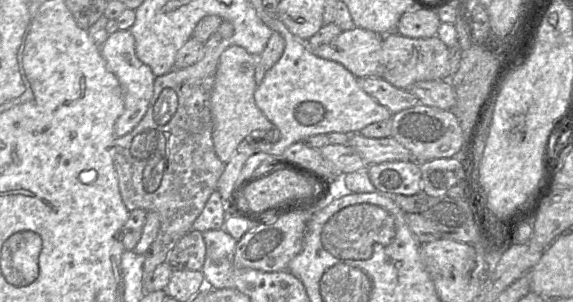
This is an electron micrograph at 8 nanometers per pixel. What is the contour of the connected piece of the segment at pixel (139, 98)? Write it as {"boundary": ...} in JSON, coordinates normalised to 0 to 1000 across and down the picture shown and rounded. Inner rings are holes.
{"boundary":[[[204,99],[192,113],[175,156],[188,228],[204,255],[216,325],[216,371],[199,411],[202,454],[213,454],[229,437],[255,377],[269,311],[269,265],[272,252],[264,225],[251,212],[237,182],[236,126],[225,99]]]}

